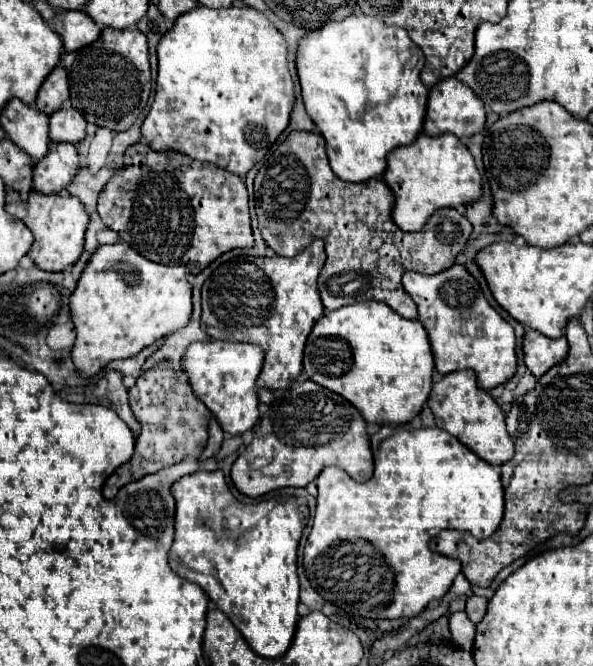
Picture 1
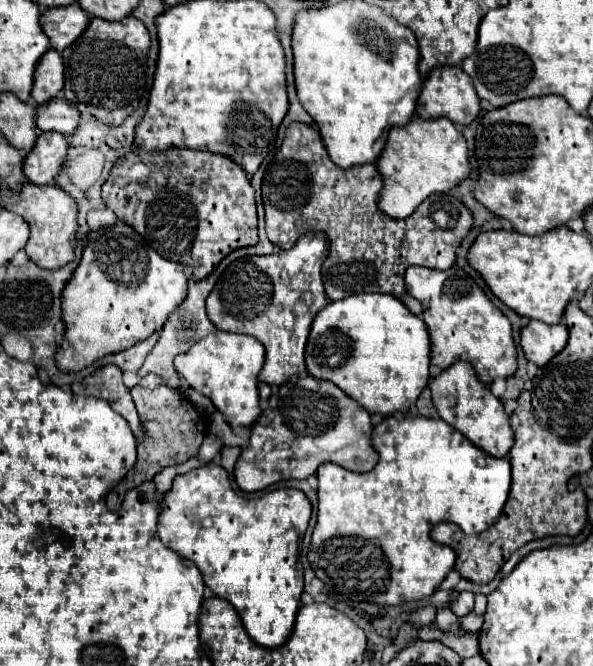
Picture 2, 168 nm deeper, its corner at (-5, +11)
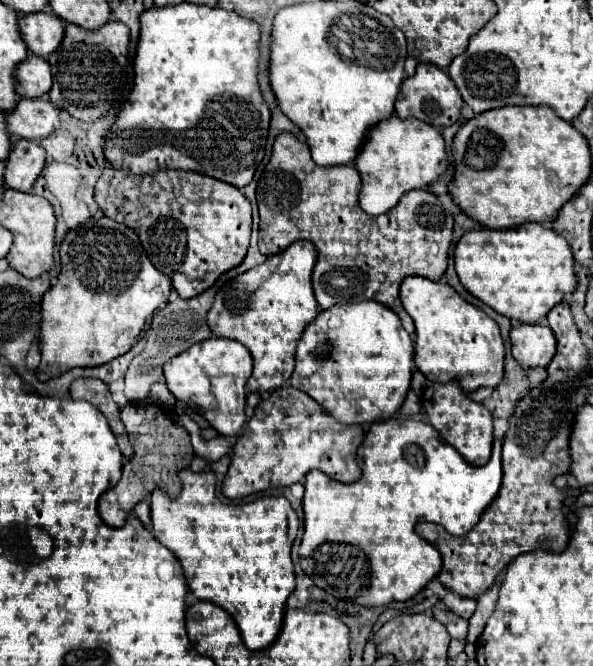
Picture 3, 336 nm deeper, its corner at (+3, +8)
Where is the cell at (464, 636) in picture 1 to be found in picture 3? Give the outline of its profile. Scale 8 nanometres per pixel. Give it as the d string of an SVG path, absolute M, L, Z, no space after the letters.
M447 593L445 597L445 605L455 611L459 617L465 617L465 619L471 619L471 615L475 613L475 607L477 607L477 601L475 599L467 599L467 597L461 597L461 595L455 595L455 593Z

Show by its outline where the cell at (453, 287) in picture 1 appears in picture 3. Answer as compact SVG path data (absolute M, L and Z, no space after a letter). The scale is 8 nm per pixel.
M407 277L401 283L401 301L415 323L415 365L427 379L439 383L457 381L465 393L501 383L505 347L491 317L461 299L449 285L425 277Z

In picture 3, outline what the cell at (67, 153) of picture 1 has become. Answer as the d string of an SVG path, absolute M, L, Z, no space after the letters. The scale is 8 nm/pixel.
M13 139L11 153L5 161L3 181L9 189L29 193L45 165L45 149L27 139Z

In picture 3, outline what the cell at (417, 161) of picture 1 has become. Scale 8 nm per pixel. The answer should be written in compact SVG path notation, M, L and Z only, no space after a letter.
M397 115L379 121L369 131L369 137L355 159L355 169L361 175L359 207L367 215L387 213L407 191L425 189L431 181L443 175L445 165L441 163L445 159L445 141L435 127L411 117L399 119Z

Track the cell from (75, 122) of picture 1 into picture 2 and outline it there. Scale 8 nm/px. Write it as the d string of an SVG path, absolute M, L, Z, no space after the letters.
M55 98L51 100L51 104L39 108L37 124L43 132L53 130L69 136L79 126L79 110L75 108L75 104L67 102L65 98Z

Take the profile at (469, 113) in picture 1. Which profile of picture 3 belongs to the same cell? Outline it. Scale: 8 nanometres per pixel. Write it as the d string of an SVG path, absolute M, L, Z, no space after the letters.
M419 63L415 75L403 79L399 95L395 99L395 111L399 117L403 119L415 117L433 127L447 127L447 125L457 123L461 107L463 107L463 99L455 83L451 83L451 77L443 69L435 67L433 63Z

